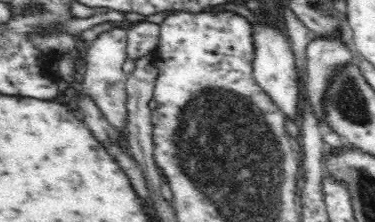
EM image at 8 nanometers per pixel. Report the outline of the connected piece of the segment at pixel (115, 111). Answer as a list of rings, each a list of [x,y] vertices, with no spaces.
[[[112,28],[100,33],[98,38],[90,45],[86,53],[86,73],[84,81],[80,83],[80,94],[86,95],[94,102],[106,116],[111,125],[112,132],[119,132],[126,136],[127,101],[126,82],[128,74],[124,73],[122,66],[128,59],[129,33],[126,29]]]

